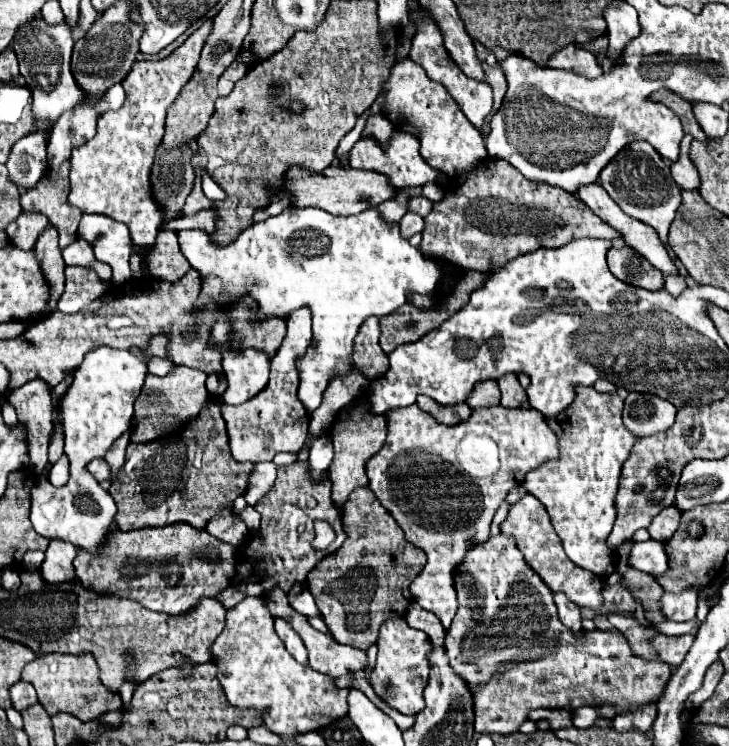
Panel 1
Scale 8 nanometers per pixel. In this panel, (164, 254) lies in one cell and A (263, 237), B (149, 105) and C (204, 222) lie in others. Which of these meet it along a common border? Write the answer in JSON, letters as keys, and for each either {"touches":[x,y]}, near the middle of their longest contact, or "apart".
{"A":{"touches":[181,251]},"B":{"touches":[154,243]},"C":{"touches":[168,230]}}

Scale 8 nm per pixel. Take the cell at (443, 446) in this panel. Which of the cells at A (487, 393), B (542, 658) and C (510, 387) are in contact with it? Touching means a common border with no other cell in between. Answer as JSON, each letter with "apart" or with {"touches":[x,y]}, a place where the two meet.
{"A":{"touches":[486,407]},"B":{"touches":[454,579]},"C":{"touches":[509,407]}}

